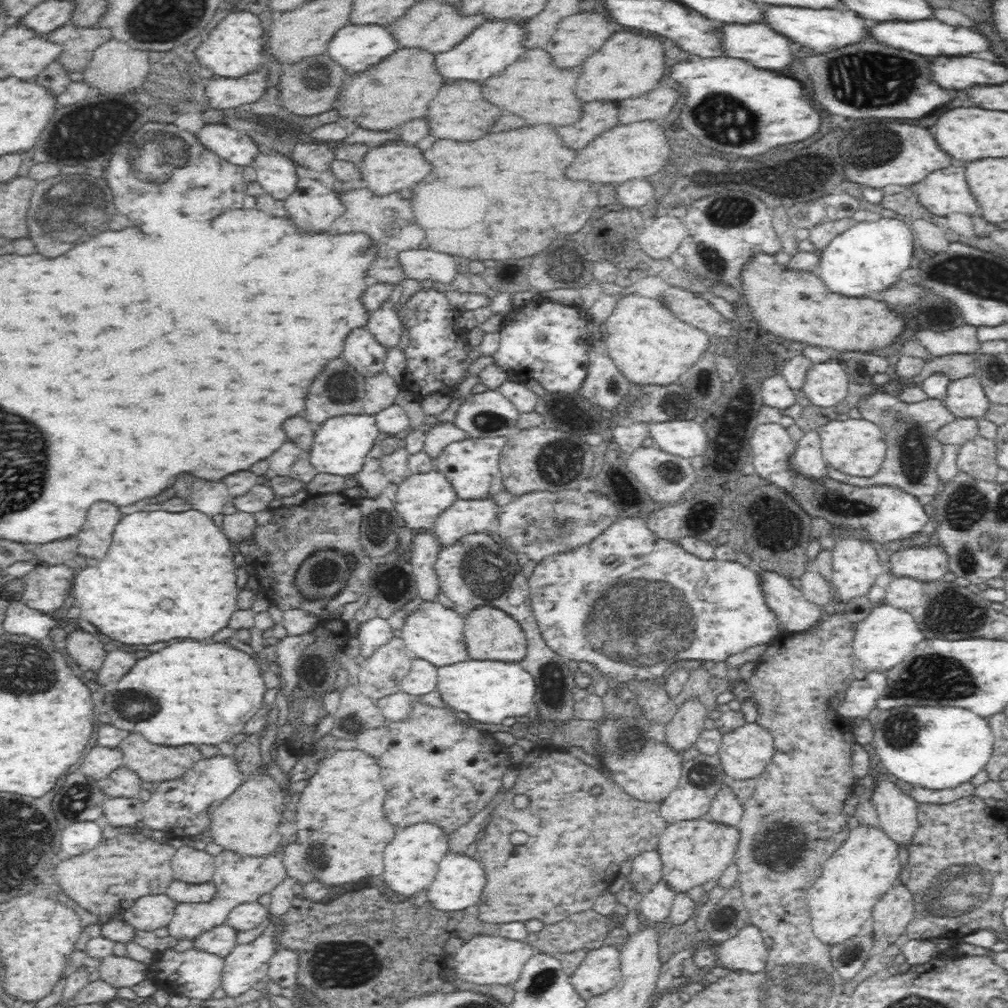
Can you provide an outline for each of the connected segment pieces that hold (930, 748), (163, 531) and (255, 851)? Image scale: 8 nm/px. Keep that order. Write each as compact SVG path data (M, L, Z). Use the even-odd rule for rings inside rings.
M901 706L881 711L872 742L879 756L879 767L902 782L936 790L972 780L987 766L998 744L984 717L954 706Z
M188 510L188 512L134 512L128 514L120 520L120 524L116 526L114 532L114 540L110 546L110 552L96 562L96 566L90 566L88 570L80 570L73 580L72 594L74 594L75 605L80 607L81 618L86 618L90 624L94 624L100 632L104 632L110 638L116 638L124 644L156 644L156 642L166 642L166 640L174 640L174 638L194 638L194 640L204 640L208 636L212 636L214 632L218 632L220 628L228 626L230 616L236 612L236 598L238 598L238 586L236 586L236 566L234 566L234 554L230 550L230 542L224 536L224 532L212 522L210 516L206 516L198 510Z
M258 771L246 777L245 781L221 803L212 809L211 824L214 842L223 849L243 855L264 856L276 854L276 848L282 844L278 833L279 824L283 821L284 795L280 784L267 772Z

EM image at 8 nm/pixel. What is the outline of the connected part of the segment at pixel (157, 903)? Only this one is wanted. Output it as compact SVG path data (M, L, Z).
M166 894L141 896L123 907L120 913L129 925L149 932L162 926L167 927L178 903Z

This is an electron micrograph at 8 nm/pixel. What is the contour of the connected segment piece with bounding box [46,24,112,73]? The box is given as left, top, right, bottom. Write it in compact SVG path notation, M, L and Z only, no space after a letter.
M64 24L46 36L48 41L62 47L58 60L68 73L84 70L93 50L112 39L111 32L105 28L78 28L70 24Z

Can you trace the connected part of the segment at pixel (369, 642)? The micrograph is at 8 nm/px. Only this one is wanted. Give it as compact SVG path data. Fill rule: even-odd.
M382 617L359 623L358 628L356 634L359 640L359 654L365 658L372 656L375 650L397 634L397 631L389 625L388 618Z

